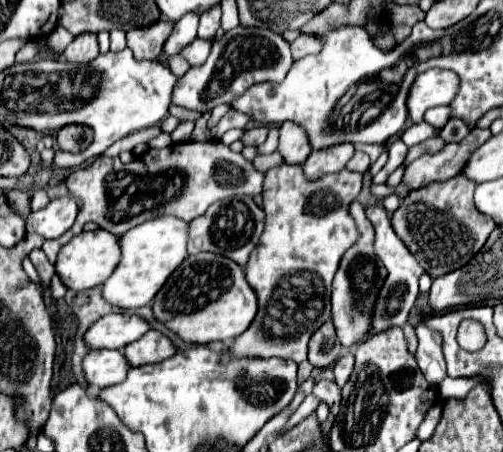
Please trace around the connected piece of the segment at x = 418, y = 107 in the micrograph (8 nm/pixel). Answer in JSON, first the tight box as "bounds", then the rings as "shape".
{"bounds":[408,69,460,123],"shape":[[[428,69],[416,77],[410,95],[408,111],[414,123],[424,121],[424,113],[436,105],[450,105],[458,95],[460,79],[448,69]]]}

